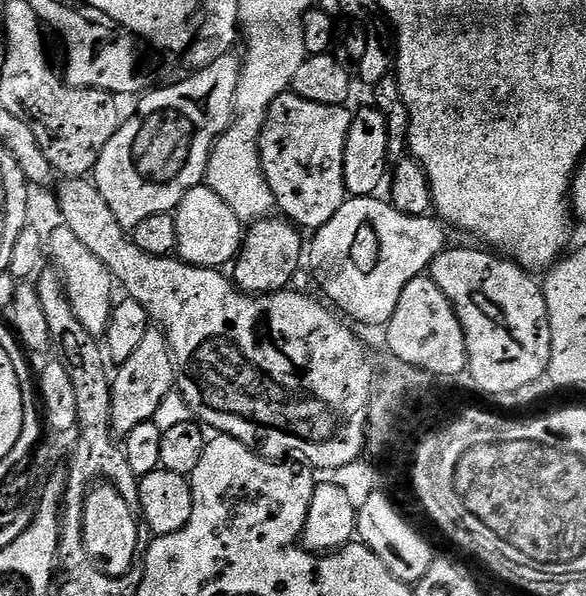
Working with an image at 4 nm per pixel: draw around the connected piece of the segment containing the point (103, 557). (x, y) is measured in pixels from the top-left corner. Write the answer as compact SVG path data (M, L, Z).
M99 483L92 486L83 507L83 541L94 566L108 577L121 577L125 573L132 572L135 557L137 555L138 558L140 550L139 531L141 532L141 527L136 512L127 505L125 499L111 483Z

